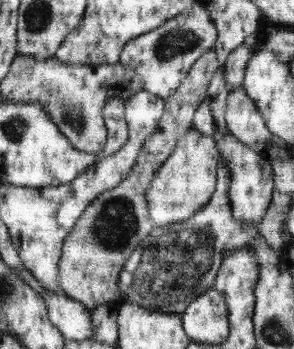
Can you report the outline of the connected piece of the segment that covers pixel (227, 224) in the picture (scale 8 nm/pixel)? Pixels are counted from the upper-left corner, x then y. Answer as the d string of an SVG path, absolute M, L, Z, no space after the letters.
M220 158L217 166L216 188L210 201L202 206L193 217L183 223L171 224L154 228L151 233L133 250L130 258L125 262L122 274L119 275L119 291L126 296L127 302L134 302L149 312L182 313L195 298L214 287L215 279L223 260L229 252L247 248L249 242L261 236L259 224L243 227L235 221L227 194L230 174Z

